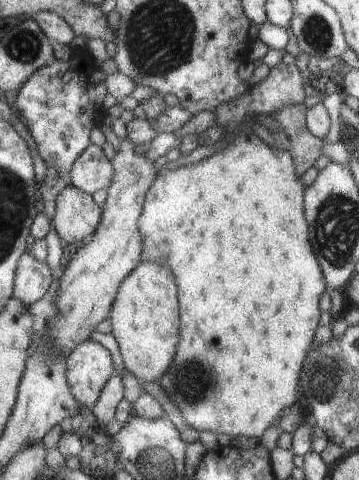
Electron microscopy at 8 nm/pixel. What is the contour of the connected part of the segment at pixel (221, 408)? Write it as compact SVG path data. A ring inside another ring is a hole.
M282 62L269 68L269 73L248 88L236 99L222 103L221 106L214 107L214 122L223 128L223 136L236 137L229 146L234 152L213 152L207 158L194 164L186 164L174 170L166 169L161 164L156 172L144 202L144 208L140 216L140 232L144 248L141 252L142 261L161 261L175 276L178 285L178 304L181 306L182 326L181 342L178 343L176 354L173 356L169 367L156 380L157 384L164 390L166 396L179 408L184 421L192 428L201 431L211 431L217 434L227 434L234 441L237 436L248 438L255 436L259 439L274 423L284 414L285 408L292 406L296 398L296 382L302 362L308 354L308 348L312 344L312 336L315 335L318 326L318 298L324 292L324 279L318 261L312 254L308 234L306 234L306 220L302 216L302 194L304 194L304 184L300 181L296 173L296 164L293 162L293 155L284 149L272 148L266 145L257 135L252 132L249 125L252 122L252 114L272 115L282 107L297 105L304 100L304 90L302 89L302 78L299 70L294 64L286 65Z

